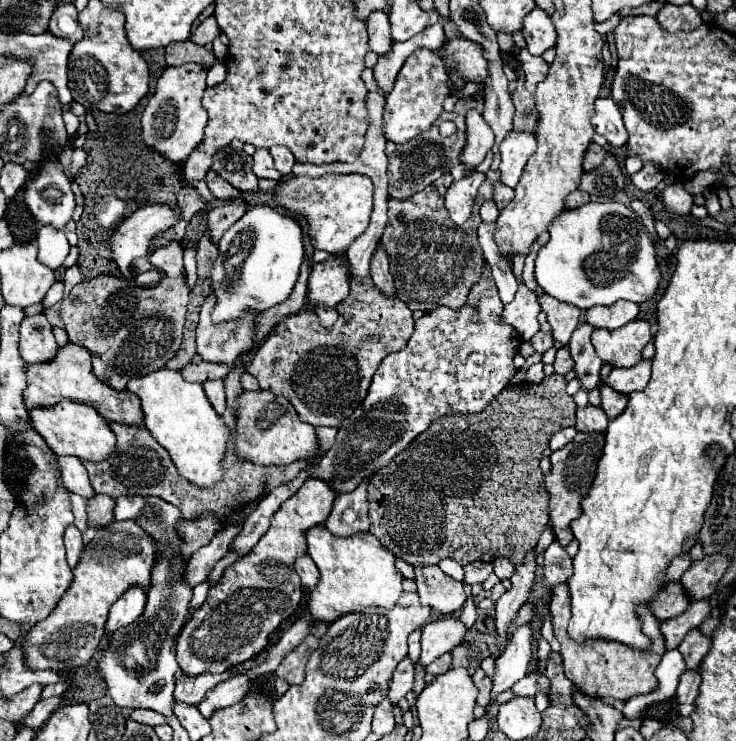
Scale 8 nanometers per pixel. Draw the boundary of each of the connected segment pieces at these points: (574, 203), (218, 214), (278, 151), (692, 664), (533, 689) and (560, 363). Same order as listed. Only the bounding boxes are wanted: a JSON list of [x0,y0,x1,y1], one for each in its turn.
[[565,189,591,209],[207,199,247,243],[269,147,295,175],[679,629,711,669],[511,673,549,695],[553,347,573,375]]

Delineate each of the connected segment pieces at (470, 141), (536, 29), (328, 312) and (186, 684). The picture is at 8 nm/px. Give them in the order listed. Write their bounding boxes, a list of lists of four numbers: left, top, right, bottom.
[[461,109,493,173],[523,7,555,55],[315,307,339,327],[175,671,231,705]]

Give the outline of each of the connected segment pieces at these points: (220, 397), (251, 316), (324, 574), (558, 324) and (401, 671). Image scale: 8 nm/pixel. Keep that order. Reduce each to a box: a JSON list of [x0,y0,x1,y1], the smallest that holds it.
[[203,381,225,415],[197,293,261,363],[307,525,403,623],[539,295,581,345],[389,657,415,705]]

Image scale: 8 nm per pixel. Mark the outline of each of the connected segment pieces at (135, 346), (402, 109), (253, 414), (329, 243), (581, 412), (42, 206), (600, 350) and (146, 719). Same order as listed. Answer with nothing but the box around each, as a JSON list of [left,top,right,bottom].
[[59,239,189,391],[385,49,449,143],[235,391,321,465],[277,173,373,253],[577,405,607,431],[25,155,75,229],[591,321,651,367],[131,709,167,725]]

